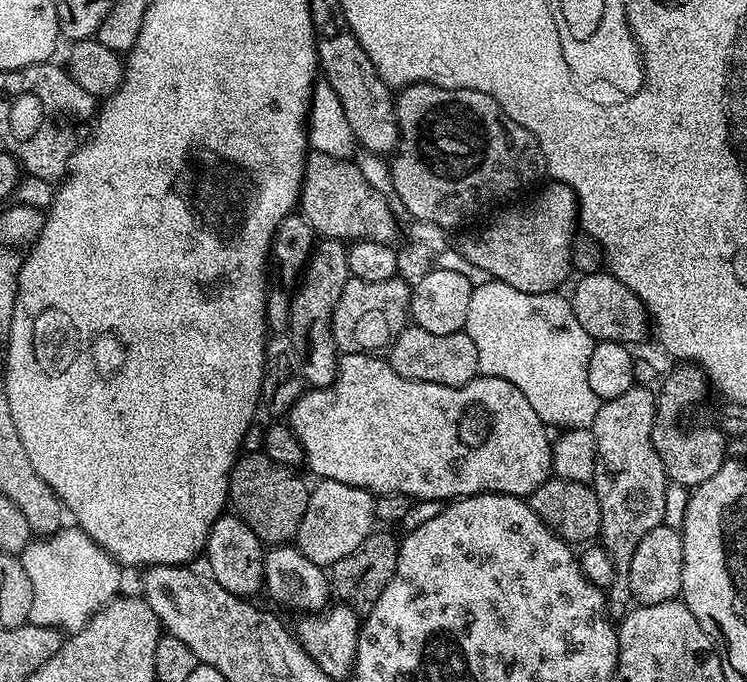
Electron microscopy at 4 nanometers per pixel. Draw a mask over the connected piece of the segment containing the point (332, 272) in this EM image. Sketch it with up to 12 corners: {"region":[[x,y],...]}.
{"region":[[321,239],[291,293],[288,332],[304,383],[336,380],[332,315],[348,250]]}

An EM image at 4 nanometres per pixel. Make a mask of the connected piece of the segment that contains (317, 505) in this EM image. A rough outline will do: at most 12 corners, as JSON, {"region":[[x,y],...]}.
{"region":[[320,480],[294,537],[331,566],[374,530],[373,493]]}

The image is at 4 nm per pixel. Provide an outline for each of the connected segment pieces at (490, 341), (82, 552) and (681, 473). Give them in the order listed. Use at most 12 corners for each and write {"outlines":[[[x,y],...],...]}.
{"outlines":[[[485,279],[464,331],[481,373],[545,425],[589,429],[594,341],[556,292]],[[75,526],[19,558],[32,618],[68,634],[121,591],[121,565]],[[696,366],[658,388],[654,450],[673,485],[697,488],[729,455],[716,428],[679,428],[709,391]]]}

